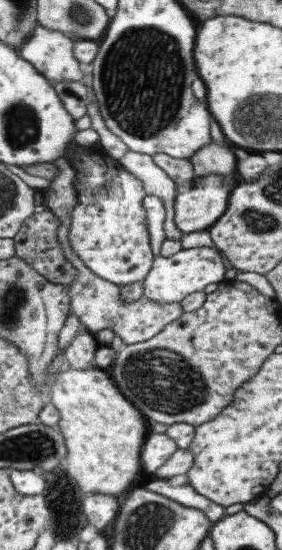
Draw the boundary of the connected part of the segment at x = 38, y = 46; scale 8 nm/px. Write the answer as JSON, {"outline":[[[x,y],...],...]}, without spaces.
{"outline":[[[38,23],[33,34],[20,47],[20,55],[25,60],[32,62],[40,73],[43,73],[51,82],[56,85],[66,80],[84,80],[84,73],[80,69],[80,60],[75,56],[75,42],[72,37],[57,29],[50,29]]]}

